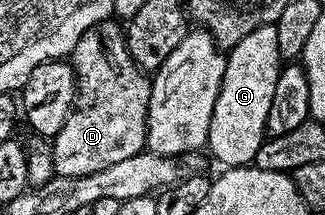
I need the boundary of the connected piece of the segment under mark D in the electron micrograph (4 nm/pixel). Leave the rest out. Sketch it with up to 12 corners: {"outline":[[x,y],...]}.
{"outline":[[120,25],[71,52],[75,104],[55,175],[144,151],[151,80]]}

